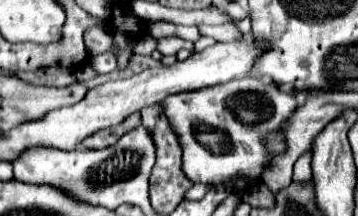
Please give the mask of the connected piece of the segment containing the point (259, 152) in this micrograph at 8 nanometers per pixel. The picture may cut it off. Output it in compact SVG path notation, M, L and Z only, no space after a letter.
M256 77L170 95L162 105L180 137L186 177L212 187L232 183L234 191L244 191L252 183L260 183L262 171L270 167L274 157L286 151L282 125L296 111L292 93L282 93L274 83L264 83Z

